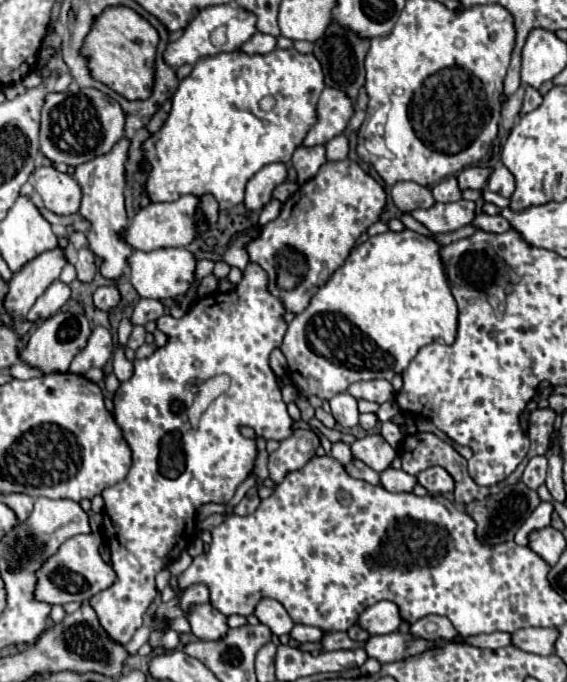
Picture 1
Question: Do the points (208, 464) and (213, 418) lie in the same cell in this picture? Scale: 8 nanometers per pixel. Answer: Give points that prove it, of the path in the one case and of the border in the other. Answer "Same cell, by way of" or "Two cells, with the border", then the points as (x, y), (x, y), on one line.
Same cell, by way of (223, 446)

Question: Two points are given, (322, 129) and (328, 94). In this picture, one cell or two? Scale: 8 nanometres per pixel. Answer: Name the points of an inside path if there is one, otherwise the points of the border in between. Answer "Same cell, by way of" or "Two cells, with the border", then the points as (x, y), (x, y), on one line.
Same cell, by way of (325, 112)

